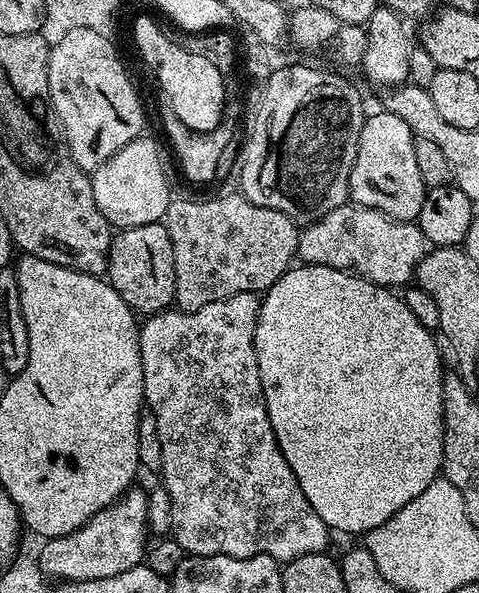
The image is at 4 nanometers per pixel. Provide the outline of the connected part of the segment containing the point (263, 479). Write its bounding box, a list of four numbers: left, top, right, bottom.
[139,292,329,561]

